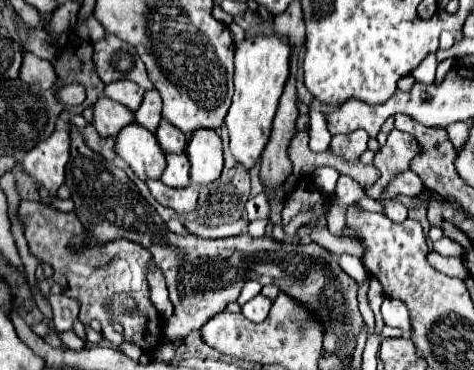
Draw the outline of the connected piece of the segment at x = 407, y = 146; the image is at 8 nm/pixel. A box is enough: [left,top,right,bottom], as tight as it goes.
[367,130,421,198]

